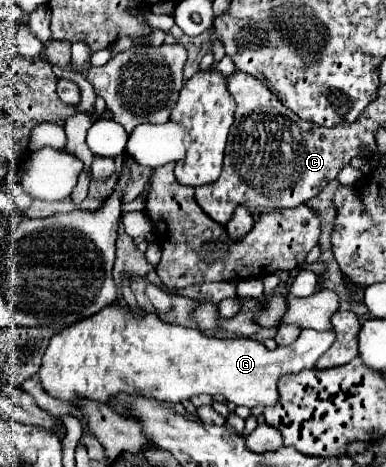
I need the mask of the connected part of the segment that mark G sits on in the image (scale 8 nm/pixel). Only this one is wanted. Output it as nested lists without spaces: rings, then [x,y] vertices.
[[[109,305],[101,309],[97,315],[81,319],[67,329],[55,333],[51,343],[43,355],[41,369],[37,379],[45,393],[61,401],[99,401],[111,405],[109,399],[125,393],[139,395],[157,401],[179,403],[181,399],[189,399],[201,393],[223,395],[227,401],[235,405],[275,405],[277,403],[277,381],[287,373],[299,373],[303,369],[311,369],[315,361],[331,347],[335,341],[335,331],[315,331],[303,329],[299,339],[291,345],[277,347],[277,351],[269,351],[263,343],[255,339],[213,339],[205,337],[199,329],[179,327],[161,321],[155,313],[139,317],[133,309],[121,305]]]

